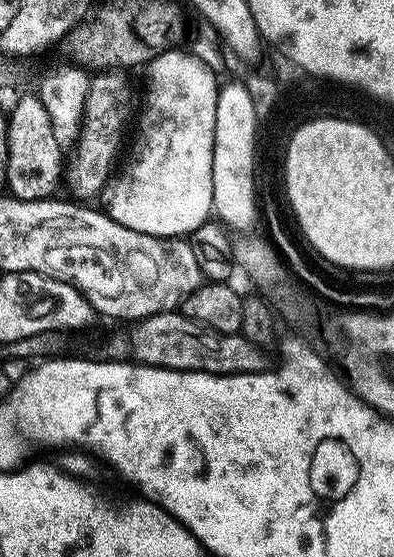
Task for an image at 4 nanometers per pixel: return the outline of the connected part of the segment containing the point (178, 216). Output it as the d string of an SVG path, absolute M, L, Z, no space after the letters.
M178 50L165 51L146 65L145 71L147 71L147 109L145 109L144 112L140 114L140 116L138 113L137 116L137 124L139 120L139 157L137 157L136 160L129 161L128 164L124 166L123 173L121 173L121 168L121 171L118 173L118 175L114 177L109 191L106 193L106 196L108 196L107 205L105 205L105 211L108 216L111 216L113 218L113 222L121 222L121 226L129 226L129 230L137 230L141 234L149 234L150 236L157 236L160 238L190 237L191 233L197 230L197 226L201 226L207 220L212 219L213 216L213 138L215 137L215 123L217 122L217 98L219 97L219 94L218 91L215 90L212 90L212 92L203 92L203 79L205 79L206 77L208 78L209 72L206 68L204 68L202 62L199 61L195 56L191 55L191 53L187 50L182 50L182 52L177 51Z

